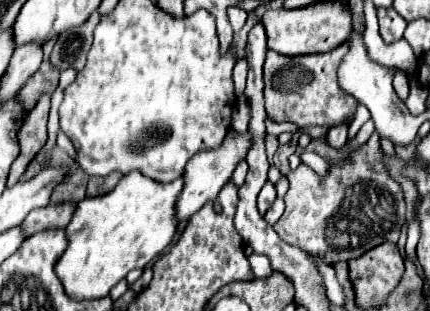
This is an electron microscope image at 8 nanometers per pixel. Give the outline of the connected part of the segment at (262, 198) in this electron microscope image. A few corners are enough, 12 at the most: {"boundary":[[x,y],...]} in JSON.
{"boundary":[[271,182],[263,186],[257,198],[261,214],[269,210],[275,200],[275,186]]}

